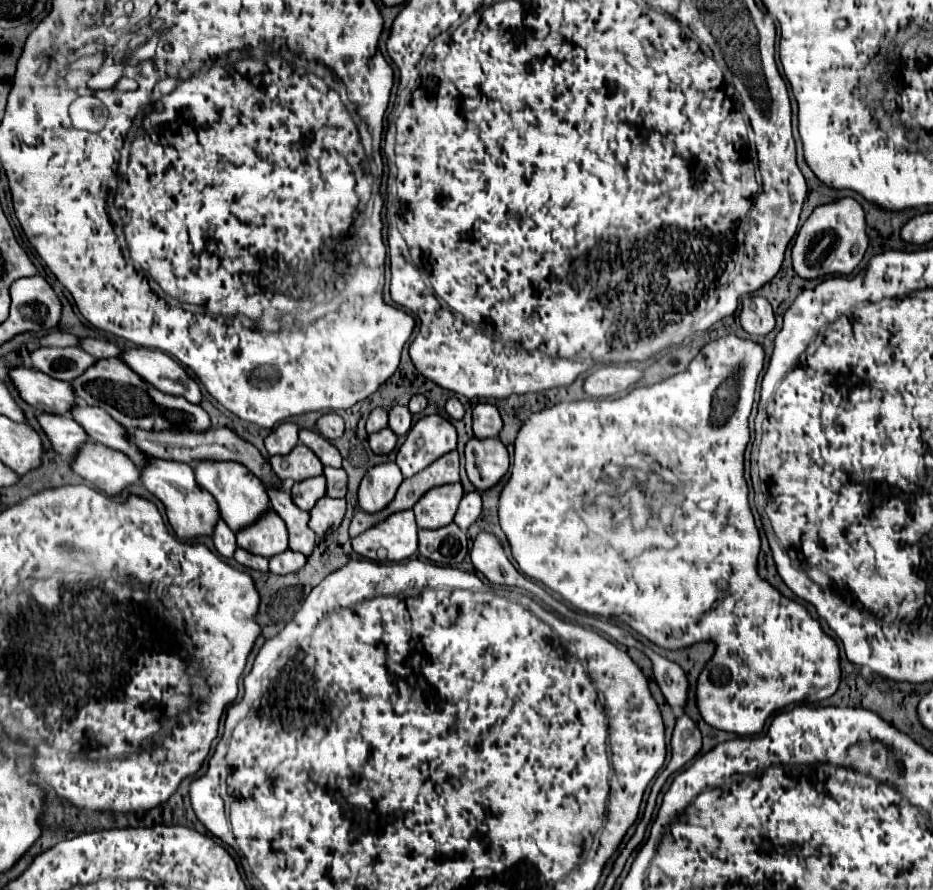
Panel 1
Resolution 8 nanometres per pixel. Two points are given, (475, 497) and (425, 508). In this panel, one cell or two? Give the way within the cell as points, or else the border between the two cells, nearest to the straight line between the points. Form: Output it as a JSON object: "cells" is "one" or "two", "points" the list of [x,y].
{"cells":"two","points":[[454,523],[454,517],[457,508],[459,502],[461,501],[461,498],[464,496],[464,493]]}

